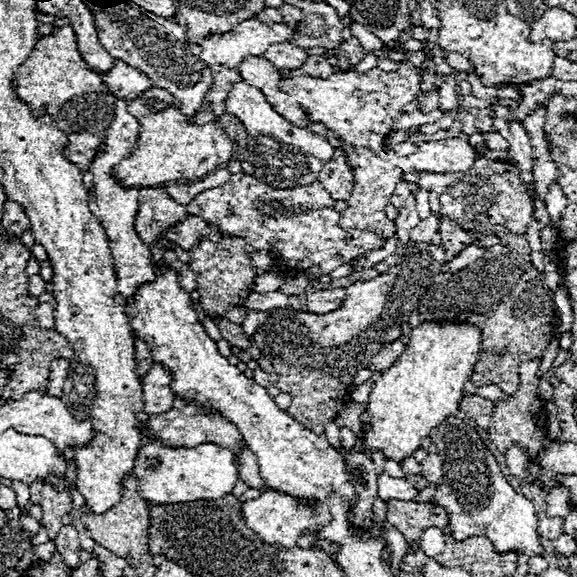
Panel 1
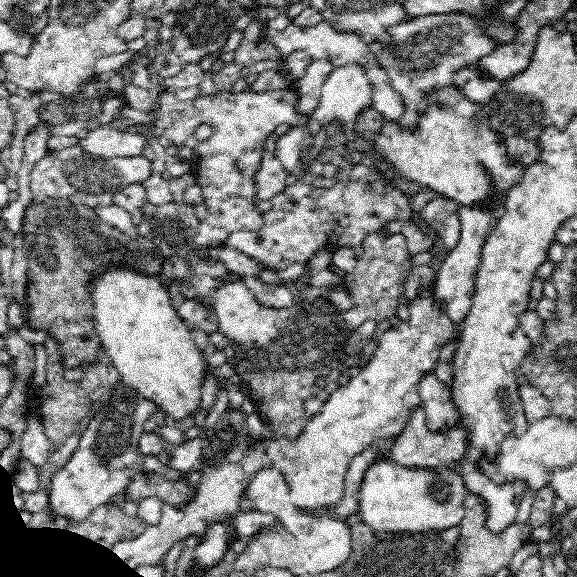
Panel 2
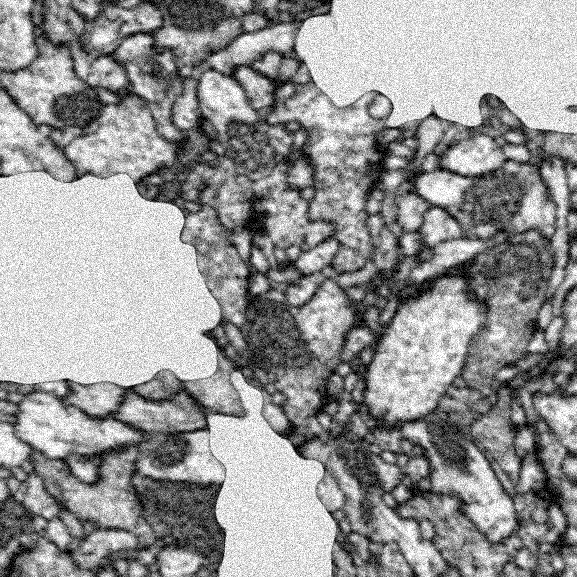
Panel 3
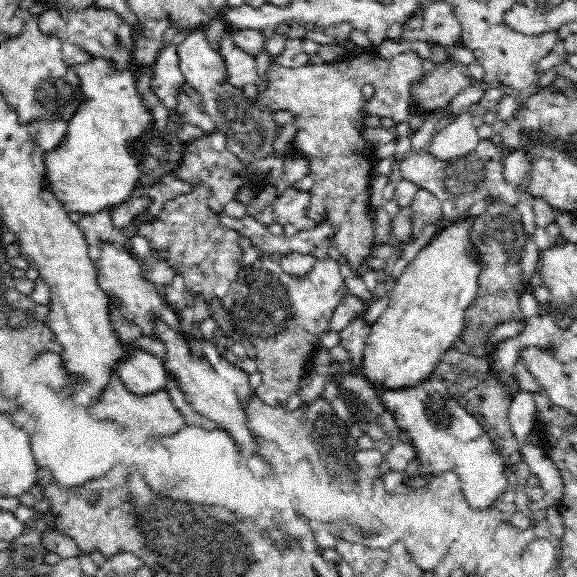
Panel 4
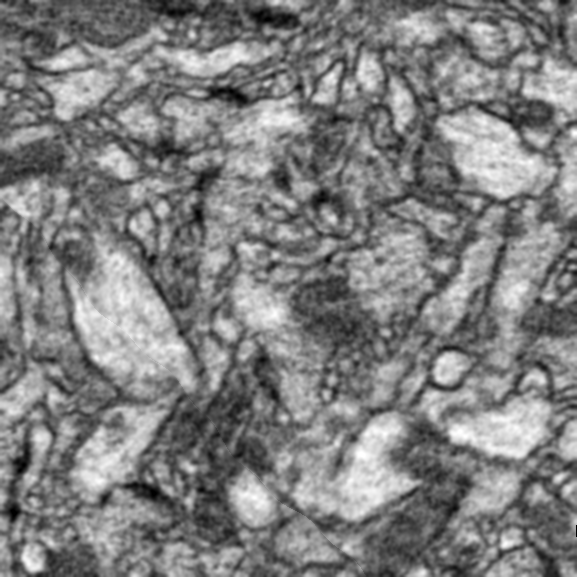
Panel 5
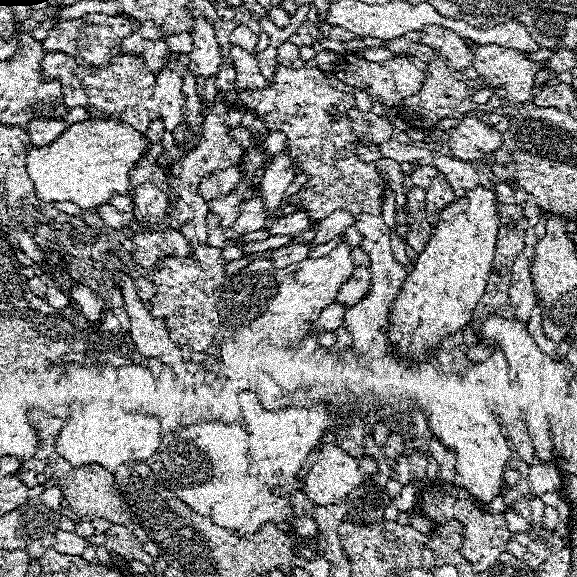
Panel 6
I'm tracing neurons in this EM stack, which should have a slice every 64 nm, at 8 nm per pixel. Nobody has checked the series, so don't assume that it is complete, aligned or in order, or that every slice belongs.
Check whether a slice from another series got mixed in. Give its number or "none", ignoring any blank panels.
none

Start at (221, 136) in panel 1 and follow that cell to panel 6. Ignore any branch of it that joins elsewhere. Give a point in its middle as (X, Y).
(92, 162)

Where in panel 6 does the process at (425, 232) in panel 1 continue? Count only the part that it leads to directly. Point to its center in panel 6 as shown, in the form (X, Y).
(422, 179)

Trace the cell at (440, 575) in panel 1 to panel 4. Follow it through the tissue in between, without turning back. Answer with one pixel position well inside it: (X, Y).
(316, 433)

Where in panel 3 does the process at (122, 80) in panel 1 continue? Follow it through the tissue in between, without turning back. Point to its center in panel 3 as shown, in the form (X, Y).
(107, 97)

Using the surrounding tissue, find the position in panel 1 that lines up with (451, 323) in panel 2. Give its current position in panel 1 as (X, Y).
(138, 310)

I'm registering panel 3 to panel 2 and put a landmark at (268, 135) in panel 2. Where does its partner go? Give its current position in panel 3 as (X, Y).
(311, 123)

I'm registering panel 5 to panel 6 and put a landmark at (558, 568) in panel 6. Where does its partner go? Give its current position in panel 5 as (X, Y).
(27, 548)

